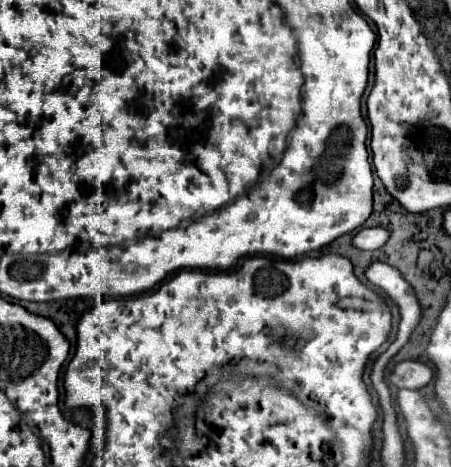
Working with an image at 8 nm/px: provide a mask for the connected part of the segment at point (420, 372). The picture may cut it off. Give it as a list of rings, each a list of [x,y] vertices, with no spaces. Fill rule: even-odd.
[[[406,360],[406,362],[400,362],[394,368],[390,380],[398,388],[420,390],[420,388],[428,386],[434,380],[434,370],[432,370],[432,366],[428,366],[420,360]]]

